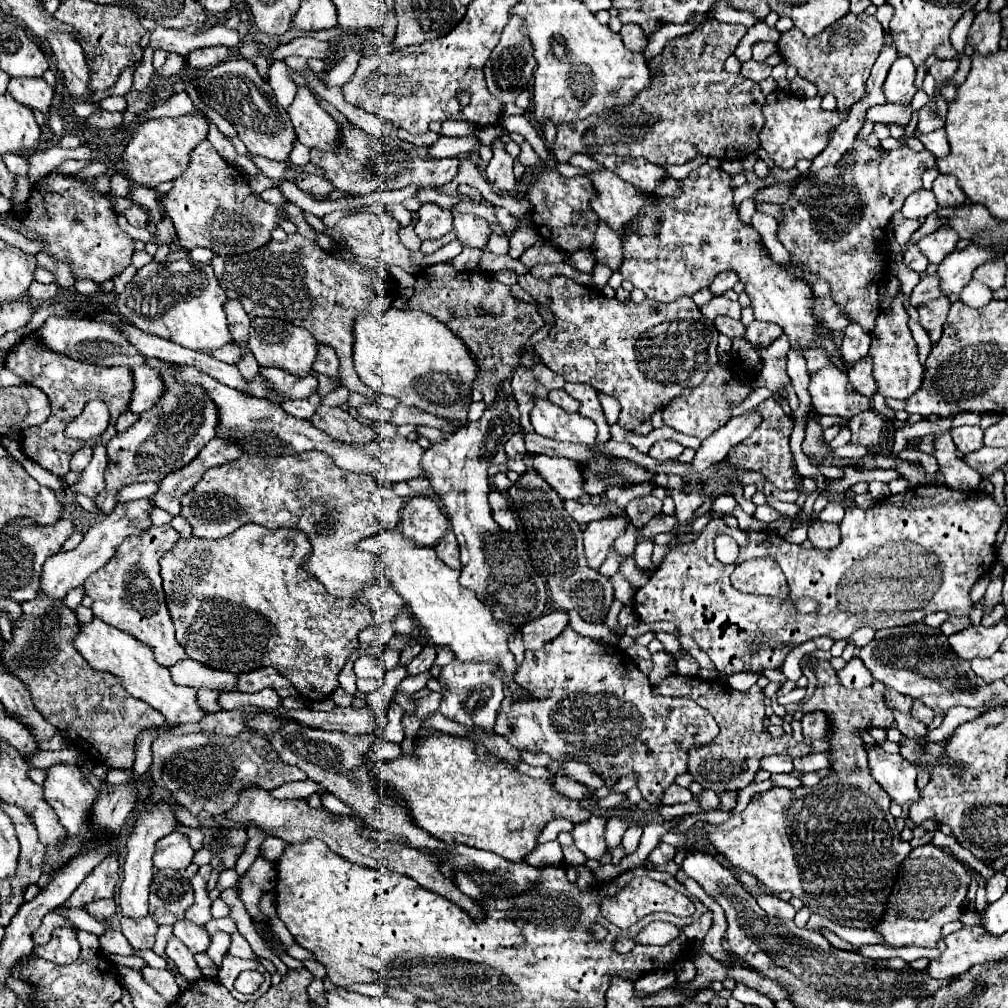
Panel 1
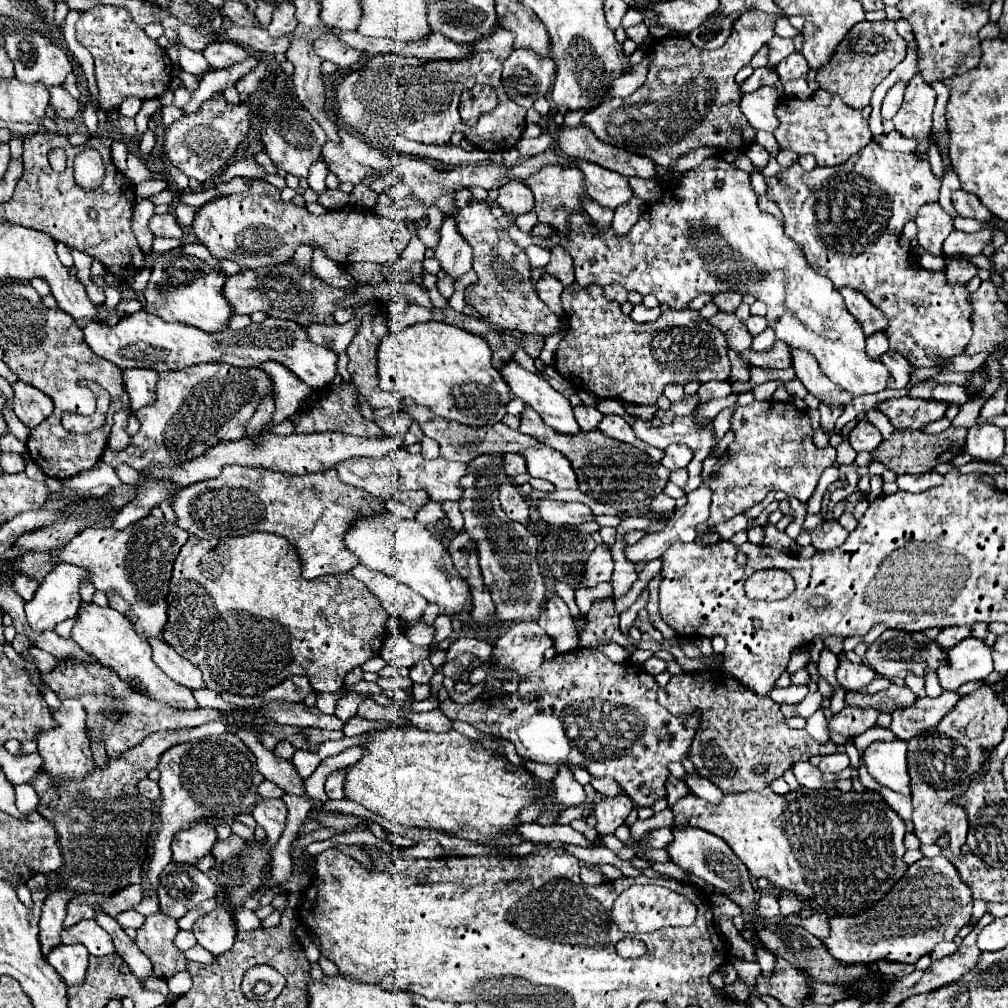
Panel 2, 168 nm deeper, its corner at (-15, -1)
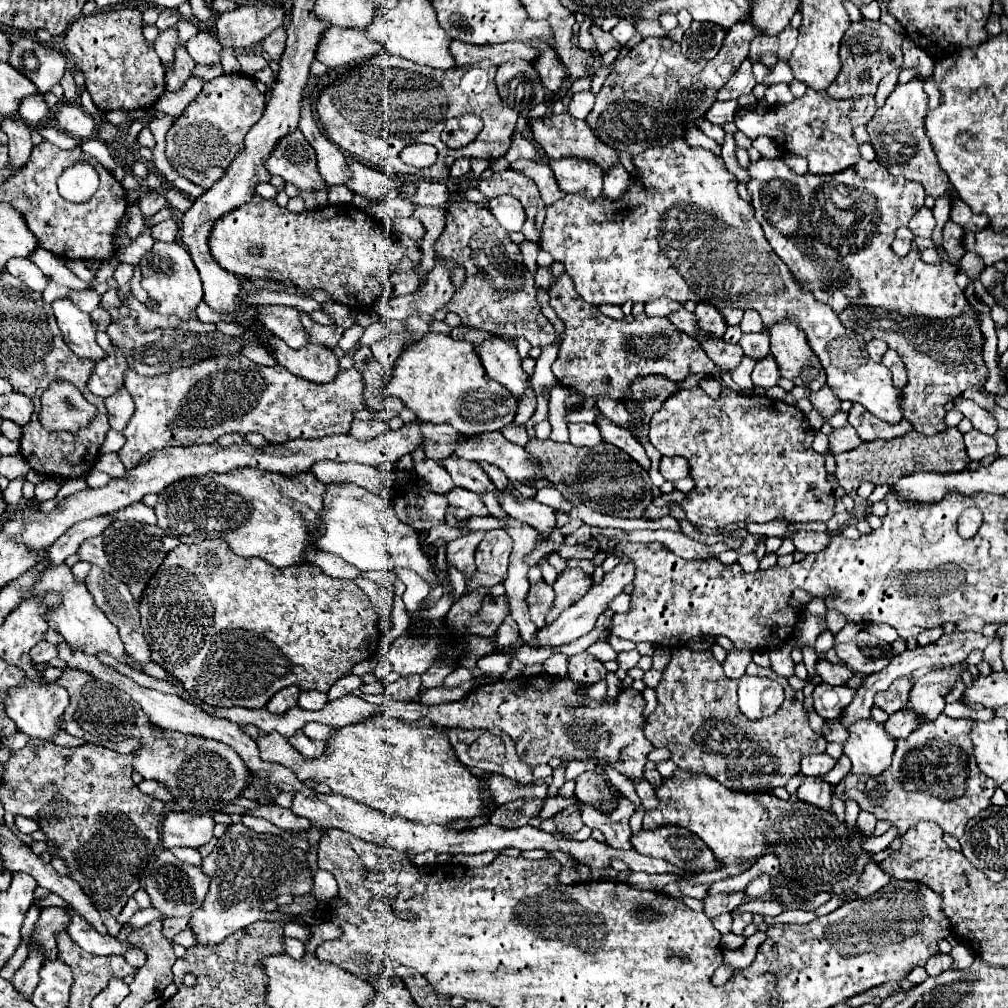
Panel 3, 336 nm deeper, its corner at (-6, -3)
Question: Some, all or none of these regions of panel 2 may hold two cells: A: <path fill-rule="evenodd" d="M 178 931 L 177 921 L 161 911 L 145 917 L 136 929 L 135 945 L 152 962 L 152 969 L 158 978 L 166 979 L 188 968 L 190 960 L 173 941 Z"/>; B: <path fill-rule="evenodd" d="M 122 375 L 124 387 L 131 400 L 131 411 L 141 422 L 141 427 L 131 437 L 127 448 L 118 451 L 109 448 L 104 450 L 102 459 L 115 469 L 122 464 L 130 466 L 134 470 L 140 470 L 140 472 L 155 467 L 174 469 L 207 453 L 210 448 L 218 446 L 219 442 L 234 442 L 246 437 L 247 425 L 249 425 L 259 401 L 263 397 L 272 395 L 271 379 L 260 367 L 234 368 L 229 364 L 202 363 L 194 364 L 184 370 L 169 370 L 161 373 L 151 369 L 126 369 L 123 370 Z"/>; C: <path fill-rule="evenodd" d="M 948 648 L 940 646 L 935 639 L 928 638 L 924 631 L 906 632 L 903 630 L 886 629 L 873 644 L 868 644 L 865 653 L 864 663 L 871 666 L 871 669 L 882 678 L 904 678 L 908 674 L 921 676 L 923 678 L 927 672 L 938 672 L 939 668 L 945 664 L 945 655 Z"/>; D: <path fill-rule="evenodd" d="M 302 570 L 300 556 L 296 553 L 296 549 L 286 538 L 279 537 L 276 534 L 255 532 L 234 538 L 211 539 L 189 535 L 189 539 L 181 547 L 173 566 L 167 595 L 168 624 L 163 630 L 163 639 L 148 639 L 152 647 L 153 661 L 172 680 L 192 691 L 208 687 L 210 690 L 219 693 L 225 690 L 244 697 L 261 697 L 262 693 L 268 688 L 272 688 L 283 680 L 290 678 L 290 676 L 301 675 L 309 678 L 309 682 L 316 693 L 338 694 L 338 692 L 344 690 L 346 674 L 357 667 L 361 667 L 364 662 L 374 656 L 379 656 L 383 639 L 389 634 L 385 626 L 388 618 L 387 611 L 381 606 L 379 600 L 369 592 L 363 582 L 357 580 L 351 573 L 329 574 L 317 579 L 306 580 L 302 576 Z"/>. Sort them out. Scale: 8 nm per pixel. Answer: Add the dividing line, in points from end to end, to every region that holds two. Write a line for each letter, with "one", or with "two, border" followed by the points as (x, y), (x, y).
A: one
B: two, border (159, 373), (155, 386), (154, 401), (150, 405), (143, 406), (134, 412)
C: one
D: two, border (163, 638), (166, 643), (198, 668), (206, 686)

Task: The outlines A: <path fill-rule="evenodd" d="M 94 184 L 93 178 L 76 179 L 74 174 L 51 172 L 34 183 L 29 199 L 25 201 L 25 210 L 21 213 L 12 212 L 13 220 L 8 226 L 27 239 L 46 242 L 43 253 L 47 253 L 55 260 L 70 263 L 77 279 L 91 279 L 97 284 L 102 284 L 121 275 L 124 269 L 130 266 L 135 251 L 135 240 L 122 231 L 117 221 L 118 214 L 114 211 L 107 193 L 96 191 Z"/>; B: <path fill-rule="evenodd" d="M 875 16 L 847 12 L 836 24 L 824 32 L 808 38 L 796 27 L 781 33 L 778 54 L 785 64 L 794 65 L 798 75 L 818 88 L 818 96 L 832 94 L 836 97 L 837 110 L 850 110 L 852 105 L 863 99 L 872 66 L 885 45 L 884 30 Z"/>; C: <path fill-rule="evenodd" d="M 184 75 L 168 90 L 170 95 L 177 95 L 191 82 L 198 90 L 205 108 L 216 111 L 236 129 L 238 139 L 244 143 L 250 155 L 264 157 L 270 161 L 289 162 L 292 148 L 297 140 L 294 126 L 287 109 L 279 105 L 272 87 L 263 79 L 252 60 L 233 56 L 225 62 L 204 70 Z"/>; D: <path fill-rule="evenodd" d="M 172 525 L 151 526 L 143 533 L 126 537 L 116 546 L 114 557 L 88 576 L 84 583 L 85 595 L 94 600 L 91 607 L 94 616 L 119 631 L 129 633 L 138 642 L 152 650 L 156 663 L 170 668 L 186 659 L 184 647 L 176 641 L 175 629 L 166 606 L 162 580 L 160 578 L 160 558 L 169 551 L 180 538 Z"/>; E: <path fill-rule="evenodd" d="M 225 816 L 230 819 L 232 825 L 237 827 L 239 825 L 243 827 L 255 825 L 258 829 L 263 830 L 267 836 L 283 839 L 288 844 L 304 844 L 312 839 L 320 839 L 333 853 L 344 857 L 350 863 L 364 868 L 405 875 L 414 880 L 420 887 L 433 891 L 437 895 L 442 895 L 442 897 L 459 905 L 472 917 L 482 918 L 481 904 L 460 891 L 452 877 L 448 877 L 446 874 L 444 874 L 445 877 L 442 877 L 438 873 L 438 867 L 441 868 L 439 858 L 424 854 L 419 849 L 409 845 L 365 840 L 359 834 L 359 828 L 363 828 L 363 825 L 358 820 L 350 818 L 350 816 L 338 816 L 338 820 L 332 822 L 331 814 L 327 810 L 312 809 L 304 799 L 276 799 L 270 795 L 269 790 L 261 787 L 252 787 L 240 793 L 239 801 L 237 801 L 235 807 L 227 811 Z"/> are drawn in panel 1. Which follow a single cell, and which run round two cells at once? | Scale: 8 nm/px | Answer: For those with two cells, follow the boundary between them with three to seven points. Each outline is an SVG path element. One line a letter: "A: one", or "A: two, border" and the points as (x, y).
A: one
B: one
C: one
D: one
E: one

